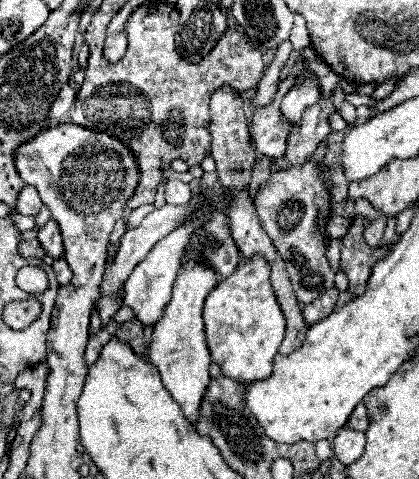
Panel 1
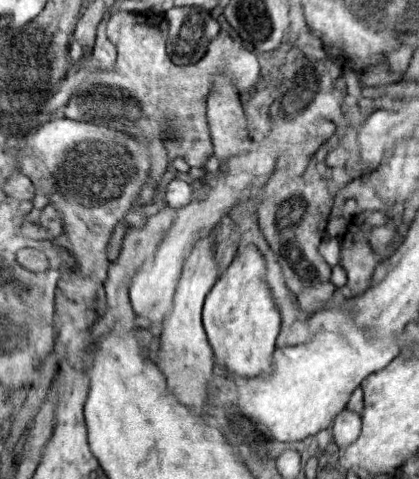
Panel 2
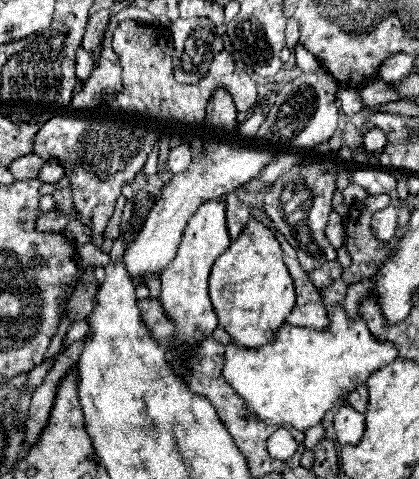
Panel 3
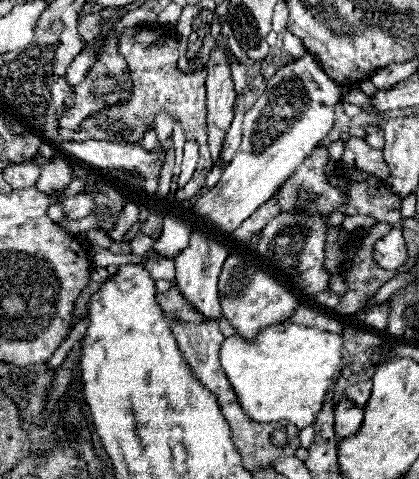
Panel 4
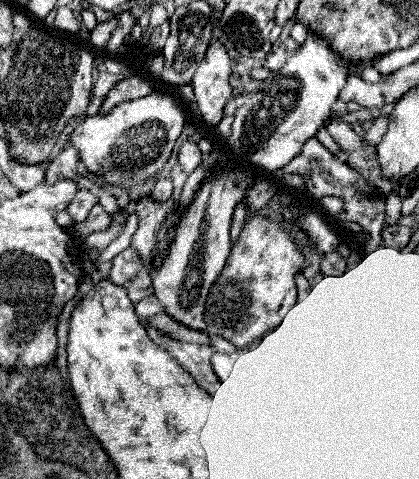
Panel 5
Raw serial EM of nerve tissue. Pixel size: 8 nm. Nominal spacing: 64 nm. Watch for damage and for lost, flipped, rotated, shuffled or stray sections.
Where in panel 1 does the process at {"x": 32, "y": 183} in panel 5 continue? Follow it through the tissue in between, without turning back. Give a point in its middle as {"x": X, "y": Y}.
{"x": 28, "y": 202}

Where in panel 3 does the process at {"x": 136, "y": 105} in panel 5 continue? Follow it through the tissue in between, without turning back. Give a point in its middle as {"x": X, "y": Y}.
{"x": 105, "y": 139}

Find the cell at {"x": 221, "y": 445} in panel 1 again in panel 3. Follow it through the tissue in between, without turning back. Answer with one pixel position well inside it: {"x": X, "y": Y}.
{"x": 202, "y": 365}

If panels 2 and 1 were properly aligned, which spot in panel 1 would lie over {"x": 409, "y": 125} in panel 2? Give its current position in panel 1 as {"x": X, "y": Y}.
{"x": 407, "y": 130}

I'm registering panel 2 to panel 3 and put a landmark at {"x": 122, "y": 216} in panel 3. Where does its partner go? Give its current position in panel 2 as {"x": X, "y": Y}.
{"x": 120, "y": 243}

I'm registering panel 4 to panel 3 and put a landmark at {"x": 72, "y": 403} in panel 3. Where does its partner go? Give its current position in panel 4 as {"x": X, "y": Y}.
{"x": 78, "y": 397}

